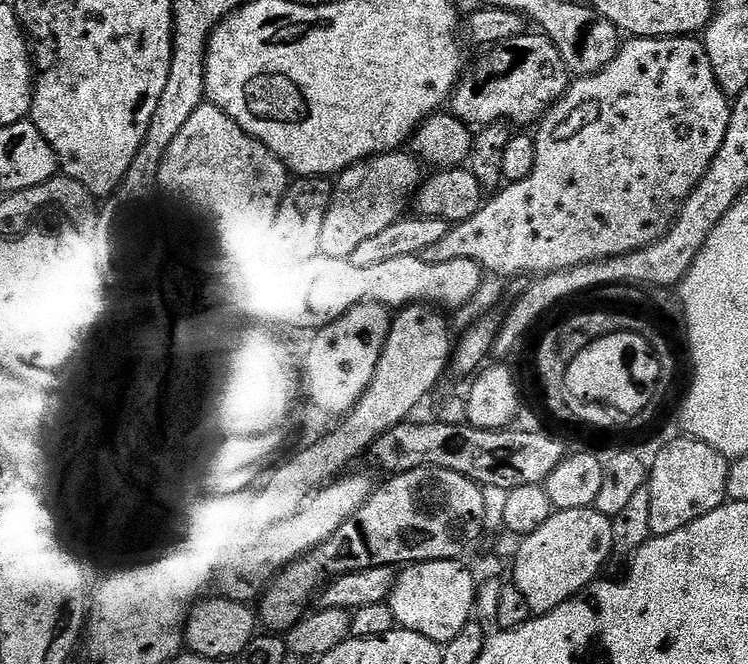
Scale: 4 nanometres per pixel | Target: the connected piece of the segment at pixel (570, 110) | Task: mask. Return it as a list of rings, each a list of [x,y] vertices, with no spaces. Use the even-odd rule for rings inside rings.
[[[663,36],[660,40],[632,38],[621,47],[616,60],[610,62],[598,74],[573,79],[567,92],[544,113],[539,121],[540,129],[534,132],[536,141],[536,157],[534,170],[525,180],[513,180],[505,183],[491,198],[485,199],[480,209],[461,224],[452,224],[446,238],[434,242],[434,246],[426,246],[422,253],[426,262],[454,262],[455,260],[473,260],[478,262],[485,273],[496,276],[528,276],[564,272],[567,268],[577,268],[583,264],[593,264],[597,260],[613,260],[616,256],[625,256],[657,244],[669,230],[680,214],[680,208],[690,198],[694,189],[702,182],[702,178],[710,170],[730,126],[732,104],[730,97],[718,86],[718,78],[714,78],[714,66],[710,66],[710,58],[706,54],[703,43],[696,36]]]

